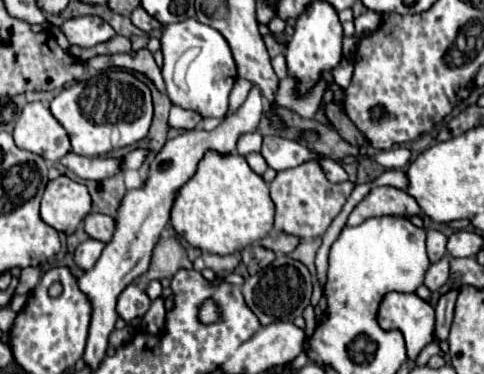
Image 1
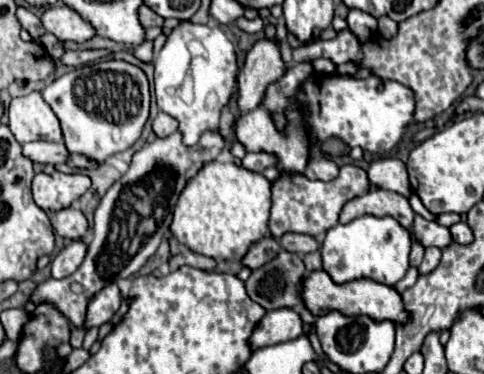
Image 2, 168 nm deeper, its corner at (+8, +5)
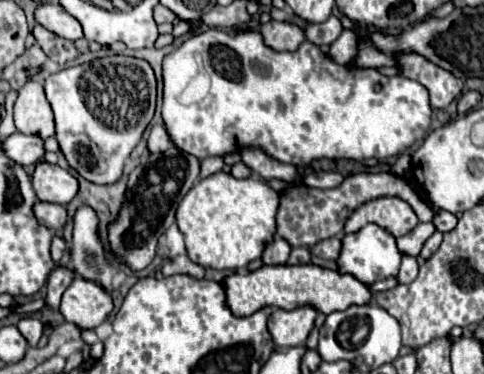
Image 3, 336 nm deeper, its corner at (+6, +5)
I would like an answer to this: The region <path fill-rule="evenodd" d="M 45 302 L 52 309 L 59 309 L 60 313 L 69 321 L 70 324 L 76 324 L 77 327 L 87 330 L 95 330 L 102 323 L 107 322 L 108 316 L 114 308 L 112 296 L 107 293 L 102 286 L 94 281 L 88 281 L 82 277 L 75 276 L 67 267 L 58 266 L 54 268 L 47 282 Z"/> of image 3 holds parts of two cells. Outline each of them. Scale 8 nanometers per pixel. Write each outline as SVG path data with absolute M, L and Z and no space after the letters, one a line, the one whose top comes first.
M57 265L57 267L54 268L46 284L48 292L46 293L45 302L48 307L59 309L64 290L70 286L74 276L74 272L65 266L61 267Z
M74 276L70 286L64 290L59 311L70 324L87 330L95 330L107 322L113 311L112 296L94 281Z

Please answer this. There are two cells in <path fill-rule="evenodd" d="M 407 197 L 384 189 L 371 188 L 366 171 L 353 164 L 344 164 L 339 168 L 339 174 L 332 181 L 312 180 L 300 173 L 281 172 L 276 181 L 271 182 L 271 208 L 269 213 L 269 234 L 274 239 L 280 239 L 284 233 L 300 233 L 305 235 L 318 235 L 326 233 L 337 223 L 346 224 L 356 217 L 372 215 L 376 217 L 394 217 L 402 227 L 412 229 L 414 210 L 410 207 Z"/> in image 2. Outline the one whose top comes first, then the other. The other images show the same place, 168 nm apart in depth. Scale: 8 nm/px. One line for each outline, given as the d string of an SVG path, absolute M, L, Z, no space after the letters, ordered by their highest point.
M344 164L339 168L339 174L332 181L312 180L300 173L281 172L276 181L271 182L271 208L269 213L269 234L274 239L280 239L284 233L300 233L305 235L318 235L326 233L328 229L339 223L339 214L343 205L371 189L366 171L353 164Z
M371 188L343 205L339 214L339 223L349 223L362 215L390 216L394 217L402 227L412 229L415 213L408 200L400 193Z

